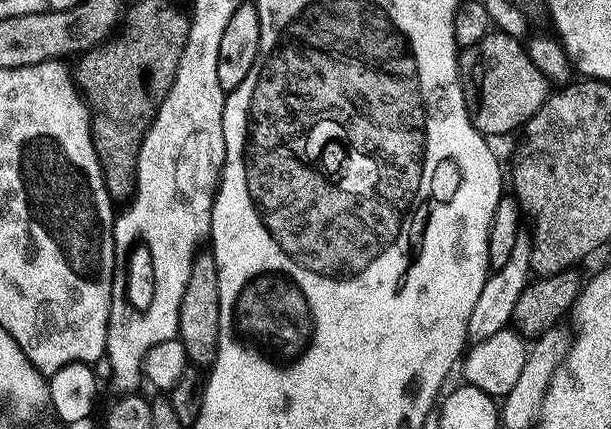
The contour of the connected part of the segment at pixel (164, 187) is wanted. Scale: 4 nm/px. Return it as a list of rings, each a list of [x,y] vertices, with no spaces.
[[[219,32],[219,36],[191,36],[187,34],[185,48],[183,48],[183,54],[181,54],[181,60],[177,68],[177,78],[174,79],[174,84],[170,88],[169,94],[158,108],[153,122],[143,136],[142,145],[138,152],[135,190],[132,193],[131,201],[125,206],[128,207],[120,216],[118,213],[118,216],[112,223],[111,240],[115,248],[116,272],[112,276],[111,281],[110,322],[107,324],[106,350],[104,355],[111,368],[112,382],[119,387],[119,390],[127,394],[134,393],[138,389],[135,387],[139,383],[141,385],[144,383],[143,362],[147,356],[147,352],[153,346],[157,346],[158,343],[172,340],[178,335],[181,297],[185,292],[185,286],[188,284],[189,274],[192,272],[192,262],[198,251],[196,249],[197,244],[202,239],[204,241],[210,235],[212,206],[214,204],[215,193],[218,189],[219,177],[222,173],[225,156],[223,112],[226,93],[223,91],[223,87],[217,77],[217,61],[220,54],[222,35],[222,32]]]

